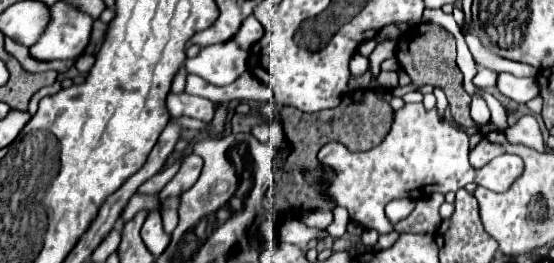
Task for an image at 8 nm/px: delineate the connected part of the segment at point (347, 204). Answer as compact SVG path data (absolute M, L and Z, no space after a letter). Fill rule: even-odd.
M406 104L400 110L394 110L390 132L376 148L366 152L348 152L344 146L330 142L318 152L318 162L322 170L328 168L332 170L332 178L322 180L322 184L326 184L324 194L336 206L346 208L350 212L350 220L358 222L364 228L374 228L380 234L388 234L394 230L384 214L384 206L394 198L420 198L420 196L430 196L434 192L448 194L464 188L470 182L484 186L492 192L506 192L520 178L524 170L522 158L512 154L503 154L490 161L490 164L486 164L484 168L472 168L472 164L468 162L468 134L460 126L442 118L436 108L426 110L422 104Z

